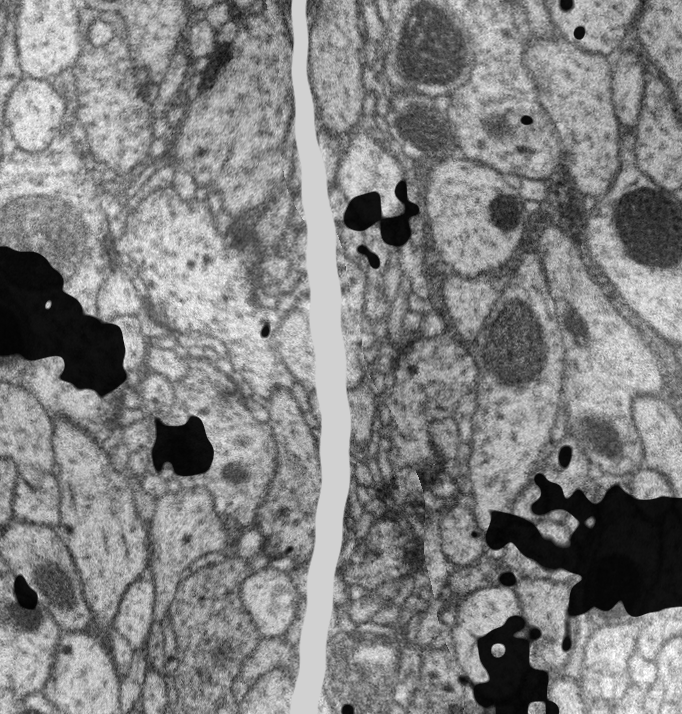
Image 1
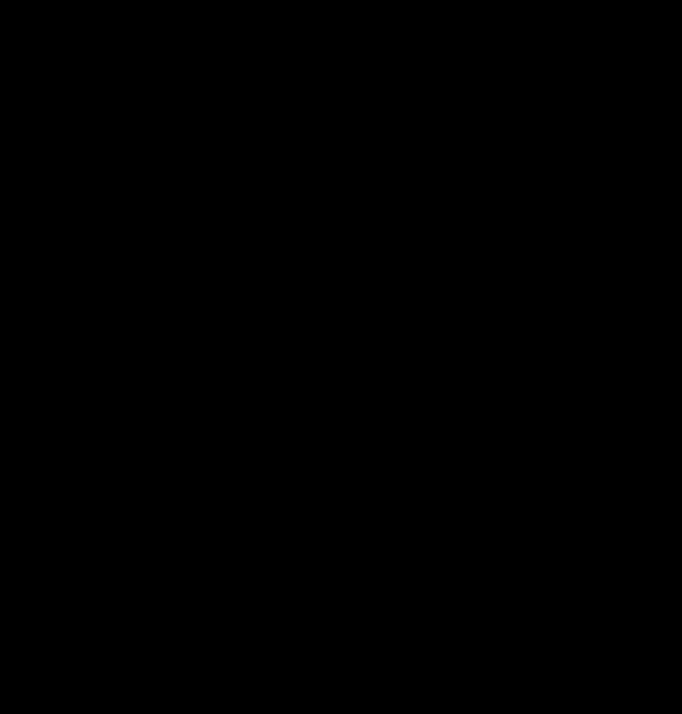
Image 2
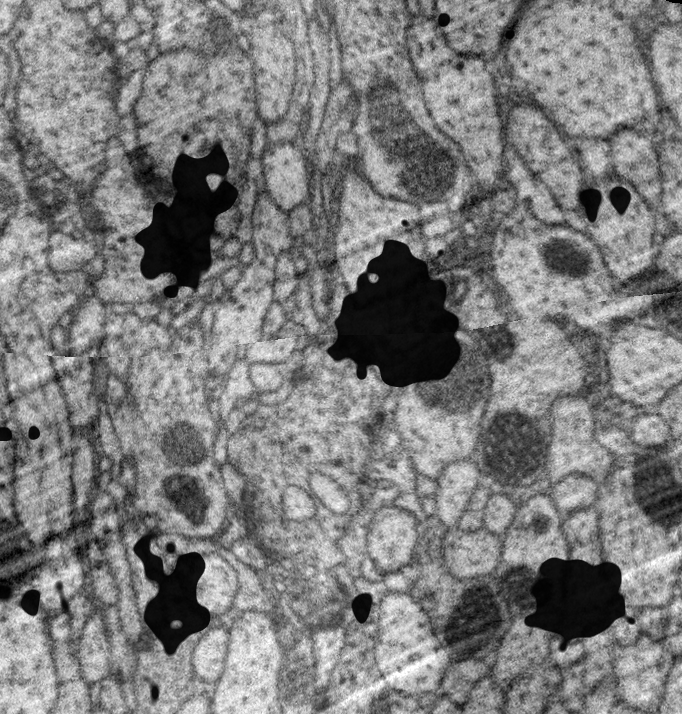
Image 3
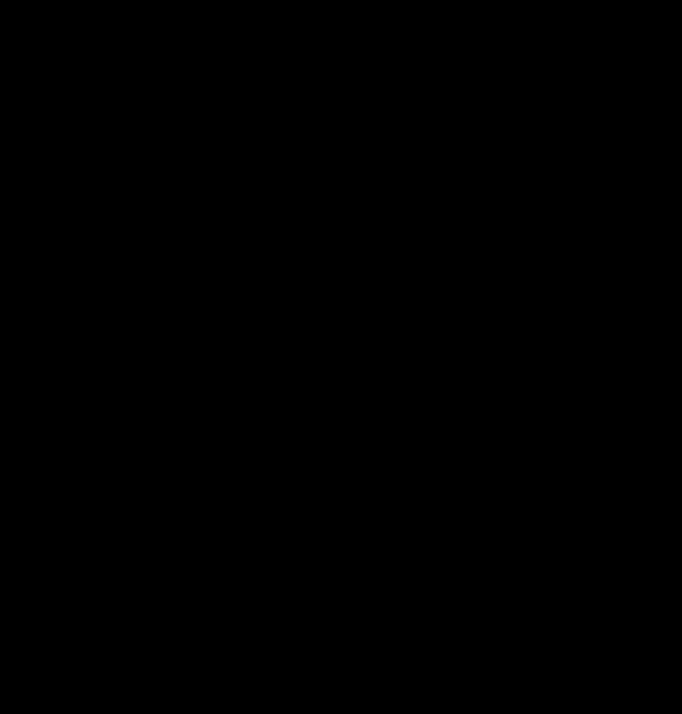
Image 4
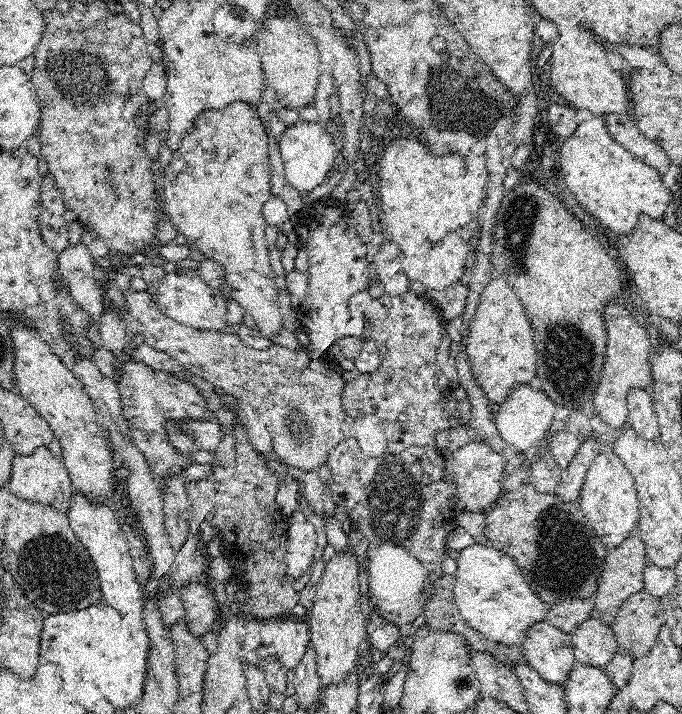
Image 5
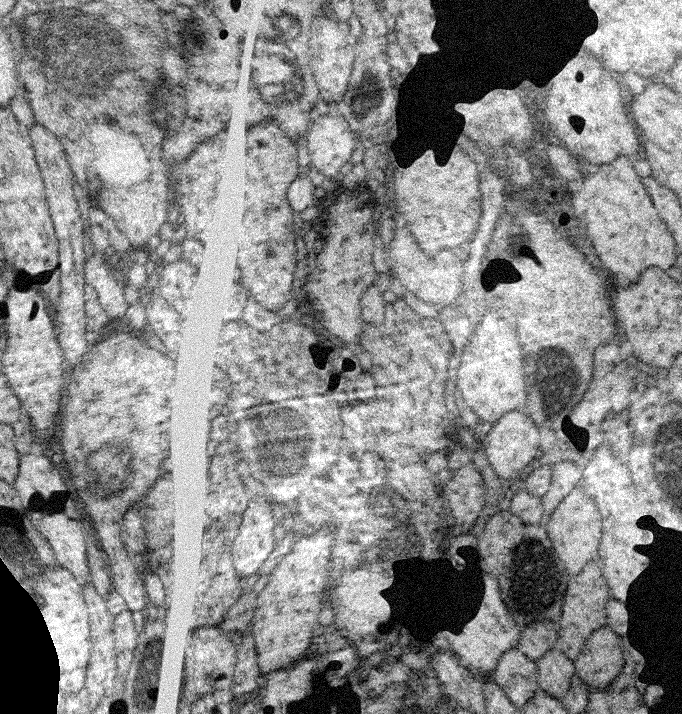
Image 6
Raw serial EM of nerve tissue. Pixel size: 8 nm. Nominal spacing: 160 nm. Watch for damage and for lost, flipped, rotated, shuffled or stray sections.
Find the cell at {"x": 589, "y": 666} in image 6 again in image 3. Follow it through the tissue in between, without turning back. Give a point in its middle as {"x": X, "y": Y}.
{"x": 526, "y": 700}

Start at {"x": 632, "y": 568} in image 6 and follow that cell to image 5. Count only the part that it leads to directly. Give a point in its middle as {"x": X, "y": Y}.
{"x": 664, "y": 516}

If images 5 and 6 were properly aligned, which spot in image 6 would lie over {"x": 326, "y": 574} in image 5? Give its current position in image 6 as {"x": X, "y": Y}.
{"x": 277, "y": 589}

